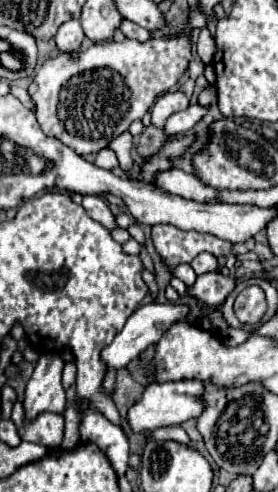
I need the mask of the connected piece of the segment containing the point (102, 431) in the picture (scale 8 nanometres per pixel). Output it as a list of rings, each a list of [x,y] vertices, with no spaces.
[[[86,410],[80,424],[80,436],[84,444],[96,444],[110,460],[118,476],[124,476],[128,468],[128,440],[120,426],[108,422],[102,414]]]

